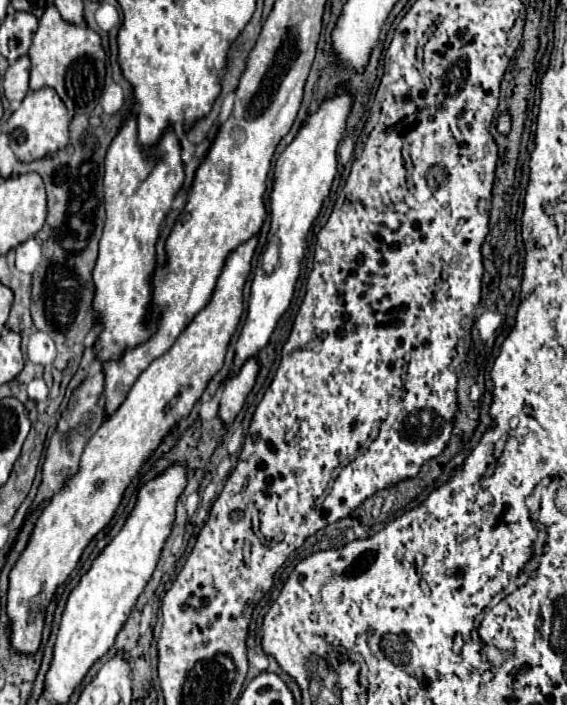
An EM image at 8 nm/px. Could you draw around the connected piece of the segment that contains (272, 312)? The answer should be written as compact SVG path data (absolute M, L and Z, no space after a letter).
M341 89L341 95L323 101L321 107L315 111L315 115L311 115L309 123L299 129L297 137L279 155L275 163L269 203L271 203L271 233L279 237L279 263L275 265L271 275L267 277L255 275L251 283L249 313L241 329L239 341L235 345L235 359L229 377L237 375L241 365L247 359L255 357L267 345L277 321L291 303L295 283L301 273L301 259L305 255L305 241L307 241L305 237L315 217L321 211L323 199L329 195L333 177L337 173L337 145L343 139L345 121L351 111L351 103L353 97L345 89Z

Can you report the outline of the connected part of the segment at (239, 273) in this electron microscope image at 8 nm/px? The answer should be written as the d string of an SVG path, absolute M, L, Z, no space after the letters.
M257 237L239 245L227 259L213 291L211 303L183 329L173 347L151 361L131 387L125 403L109 417L85 445L79 471L43 509L35 531L9 575L7 615L11 619L11 645L21 653L35 653L41 643L45 605L57 587L77 567L83 549L111 521L131 479L159 447L163 437L189 415L211 377L223 367L223 359L243 315L243 287L251 271Z

